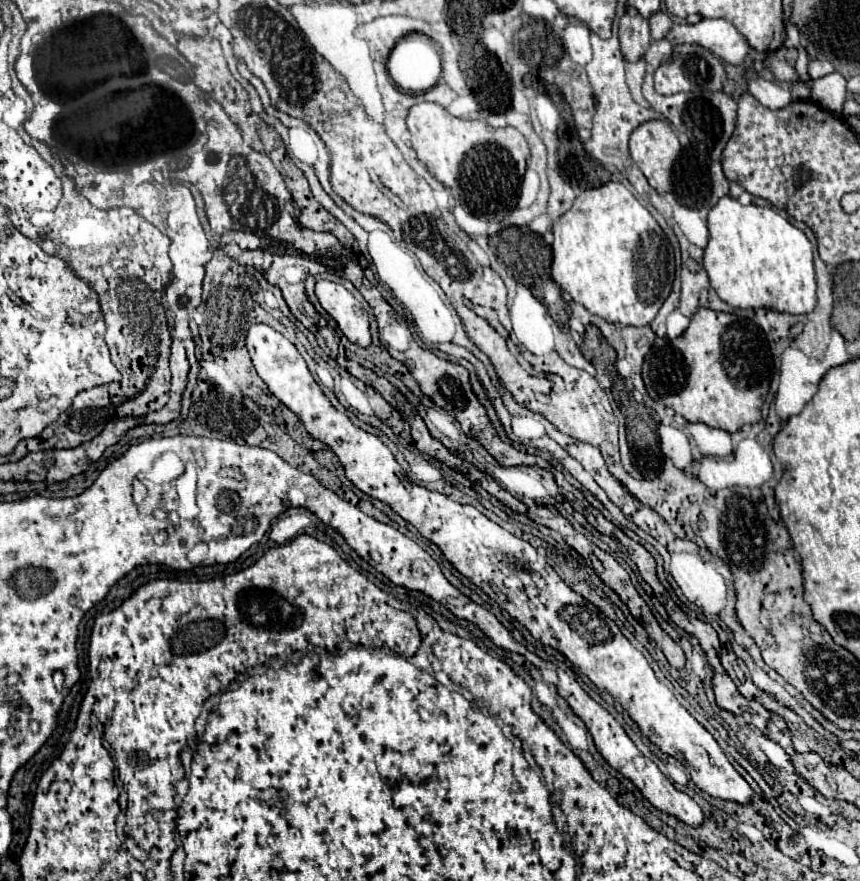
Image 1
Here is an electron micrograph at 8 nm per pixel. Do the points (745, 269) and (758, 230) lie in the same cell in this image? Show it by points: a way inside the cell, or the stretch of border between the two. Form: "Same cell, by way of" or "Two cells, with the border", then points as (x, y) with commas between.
Same cell, by way of (743, 259)

